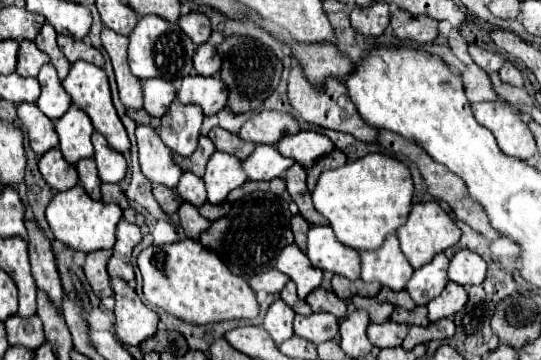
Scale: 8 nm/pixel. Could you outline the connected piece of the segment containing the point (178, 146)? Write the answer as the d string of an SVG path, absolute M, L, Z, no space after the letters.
M174 100L174 104L162 116L162 126L158 134L172 152L188 158L198 146L202 118L204 116L200 112L200 106L180 104L178 100Z

